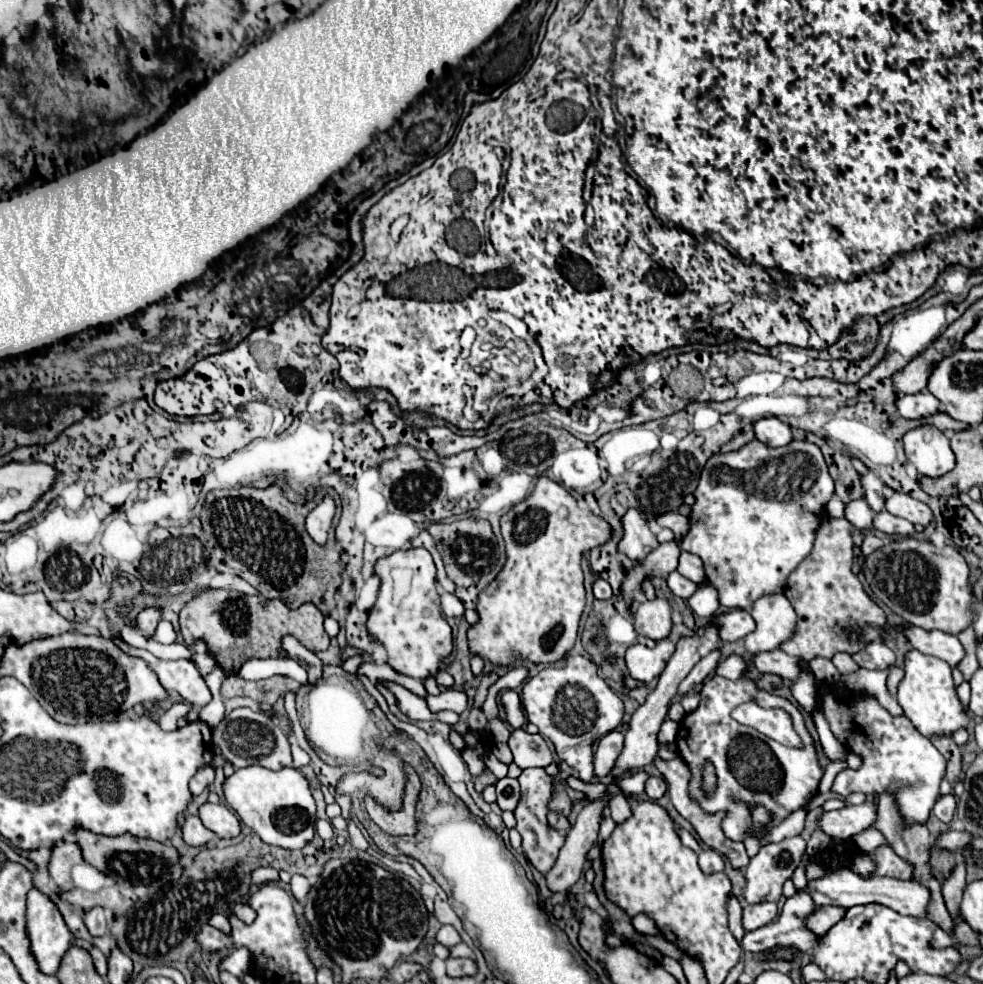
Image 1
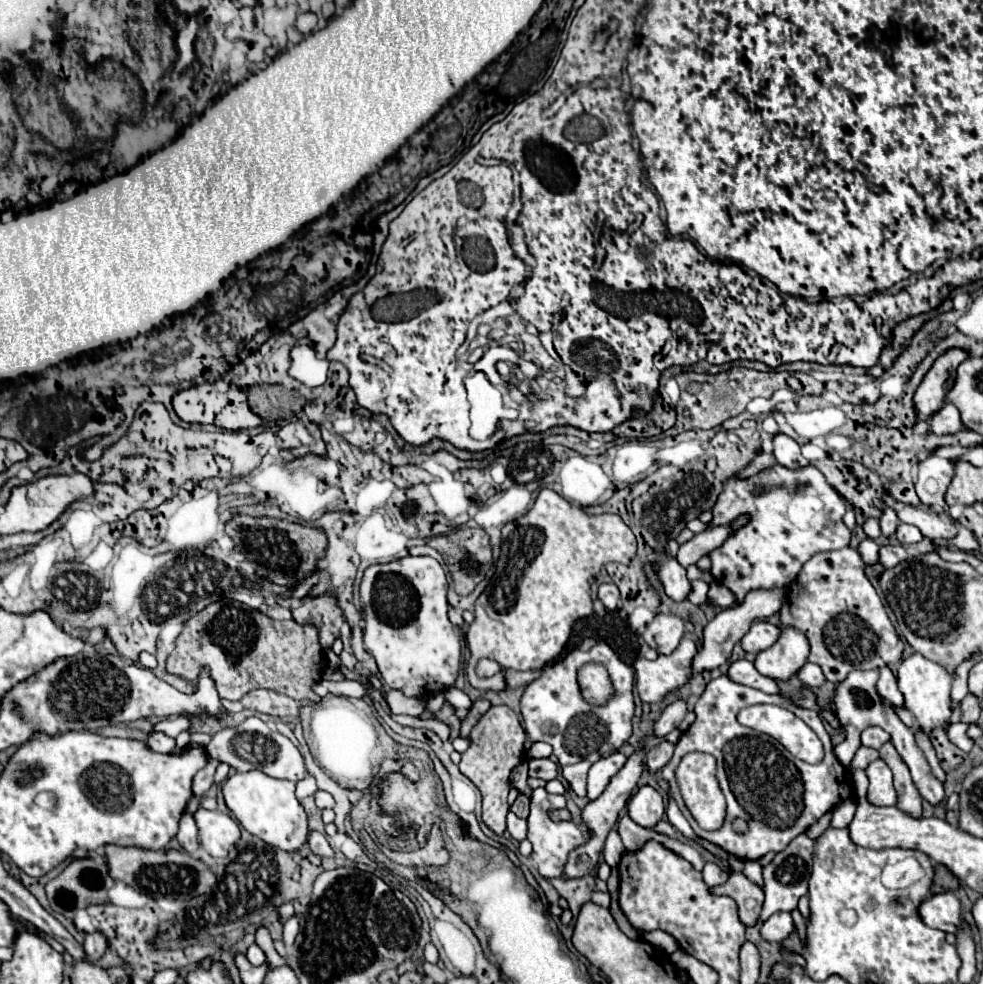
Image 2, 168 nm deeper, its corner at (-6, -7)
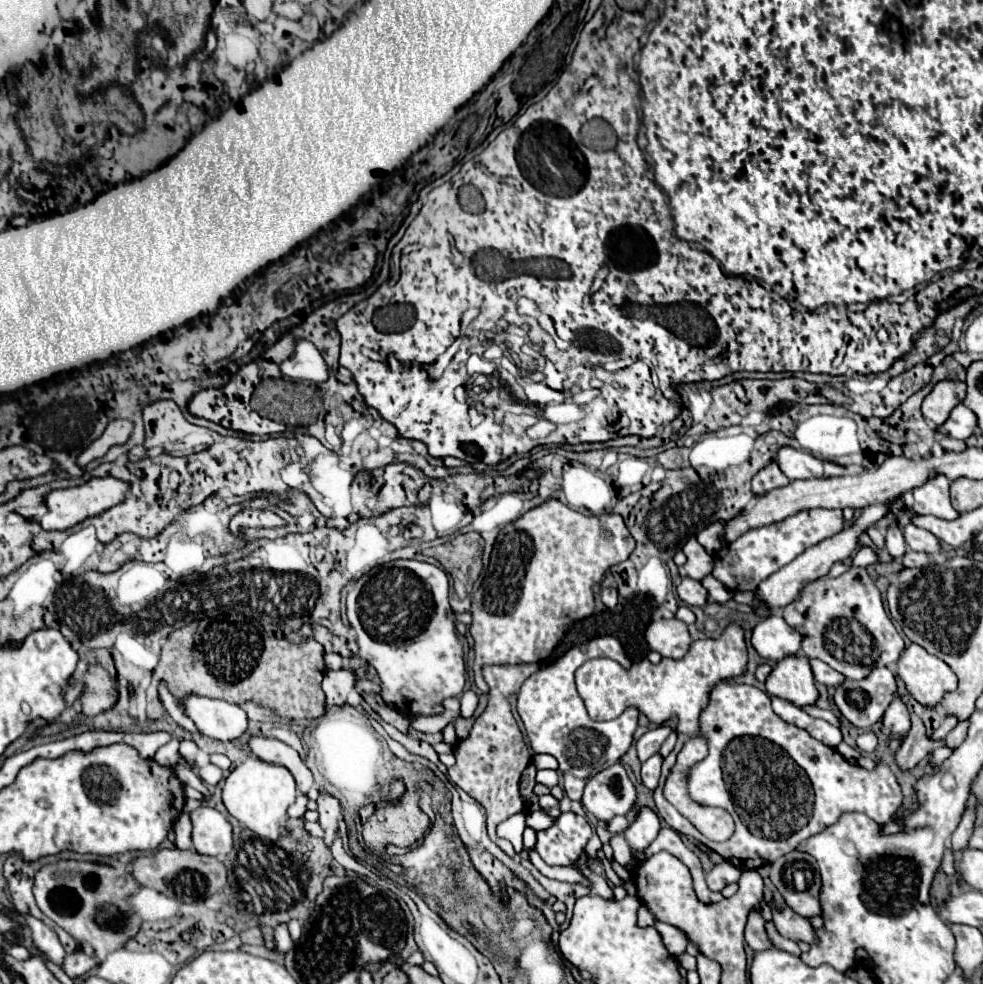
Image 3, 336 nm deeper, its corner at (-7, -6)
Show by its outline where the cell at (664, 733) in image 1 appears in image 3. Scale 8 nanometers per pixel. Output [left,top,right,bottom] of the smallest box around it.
[641,754,663,790]

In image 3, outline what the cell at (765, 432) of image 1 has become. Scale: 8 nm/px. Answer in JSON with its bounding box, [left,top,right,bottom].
[777,446,823,480]

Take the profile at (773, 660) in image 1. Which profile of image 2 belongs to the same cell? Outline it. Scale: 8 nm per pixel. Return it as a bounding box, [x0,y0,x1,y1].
[798,663,826,687]

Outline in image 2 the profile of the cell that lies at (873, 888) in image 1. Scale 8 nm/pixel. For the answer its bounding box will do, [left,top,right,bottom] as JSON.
[920,891,964,933]

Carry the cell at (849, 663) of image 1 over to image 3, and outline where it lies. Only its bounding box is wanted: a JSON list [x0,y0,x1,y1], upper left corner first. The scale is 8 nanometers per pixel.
[835,668,897,728]

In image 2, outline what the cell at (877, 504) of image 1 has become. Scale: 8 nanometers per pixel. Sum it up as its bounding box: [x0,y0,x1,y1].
[880,509,898,537]

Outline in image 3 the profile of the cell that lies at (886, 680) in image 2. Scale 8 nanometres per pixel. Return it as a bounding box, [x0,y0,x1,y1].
[883,694,909,734]

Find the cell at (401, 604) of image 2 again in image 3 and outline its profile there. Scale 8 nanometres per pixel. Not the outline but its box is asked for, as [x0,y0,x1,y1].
[347,560,465,714]

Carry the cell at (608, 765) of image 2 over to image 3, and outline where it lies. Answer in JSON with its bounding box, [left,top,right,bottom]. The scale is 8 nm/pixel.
[581,762,635,822]

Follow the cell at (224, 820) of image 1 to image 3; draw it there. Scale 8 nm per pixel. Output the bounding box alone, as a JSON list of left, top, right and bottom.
[189,804,233,856]

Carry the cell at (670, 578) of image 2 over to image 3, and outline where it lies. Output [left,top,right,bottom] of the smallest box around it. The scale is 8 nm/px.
[677,576,707,606]

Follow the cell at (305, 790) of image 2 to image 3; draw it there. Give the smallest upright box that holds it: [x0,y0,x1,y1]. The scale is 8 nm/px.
[287,794,309,818]

